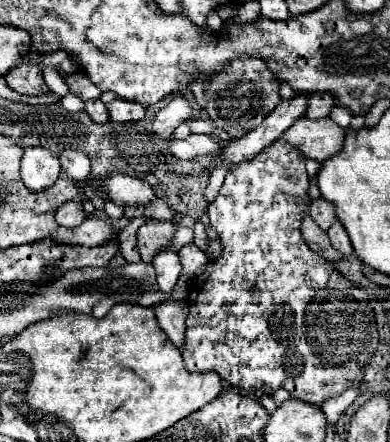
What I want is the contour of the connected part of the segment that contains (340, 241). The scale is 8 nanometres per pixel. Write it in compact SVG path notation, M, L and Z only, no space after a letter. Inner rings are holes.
M336 220L336 224L330 226L330 230L328 230L328 238L330 238L332 246L334 246L340 254L350 256L350 254L354 252L354 250L352 250L352 244L350 244L350 238L346 236L346 230L342 228L342 224L338 224L338 220Z

